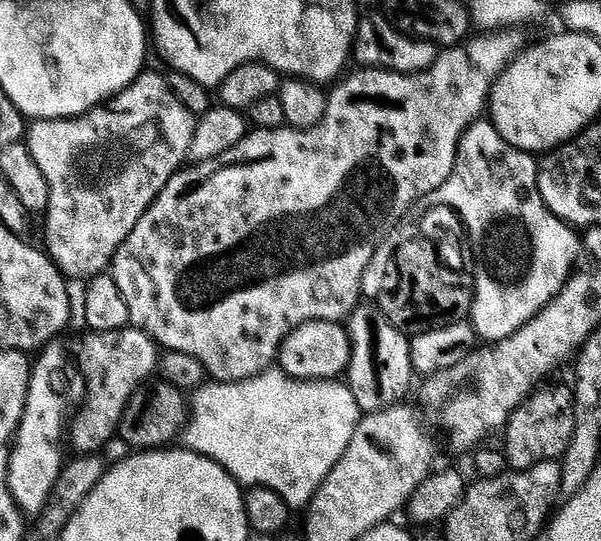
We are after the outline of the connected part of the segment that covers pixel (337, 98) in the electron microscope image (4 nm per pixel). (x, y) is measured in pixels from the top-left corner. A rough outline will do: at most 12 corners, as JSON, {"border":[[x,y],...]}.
{"border":[[515,28],[356,69],[312,130],[167,181],[111,259],[131,326],[244,382],[291,333],[267,282],[449,180]]}

